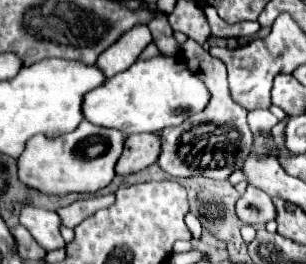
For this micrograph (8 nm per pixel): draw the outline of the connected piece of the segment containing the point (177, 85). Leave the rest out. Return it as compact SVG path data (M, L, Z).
M155 56L151 60L137 60L125 72L115 74L113 78L105 80L99 88L87 92L85 100L83 100L83 116L87 122L91 122L95 126L115 128L115 130L123 132L125 136L131 136L131 134L141 134L141 132L159 132L167 126L179 126L189 116L201 112L207 106L207 102L209 102L209 92L207 92L205 84L187 70L187 66L181 58Z

